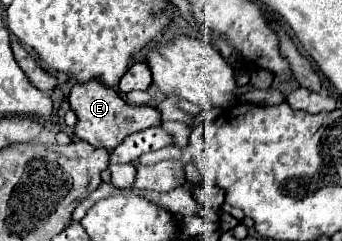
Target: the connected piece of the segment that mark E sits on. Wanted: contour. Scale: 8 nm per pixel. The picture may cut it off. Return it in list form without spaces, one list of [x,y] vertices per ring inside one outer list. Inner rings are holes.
[[[101,82],[75,84],[69,94],[69,104],[71,104],[71,110],[79,116],[79,122],[75,126],[75,134],[95,148],[113,150],[129,134],[135,134],[135,132],[141,132],[141,130],[161,124],[161,112],[157,108],[153,108],[149,104],[143,104],[143,106],[127,104],[113,88],[103,86]]]

